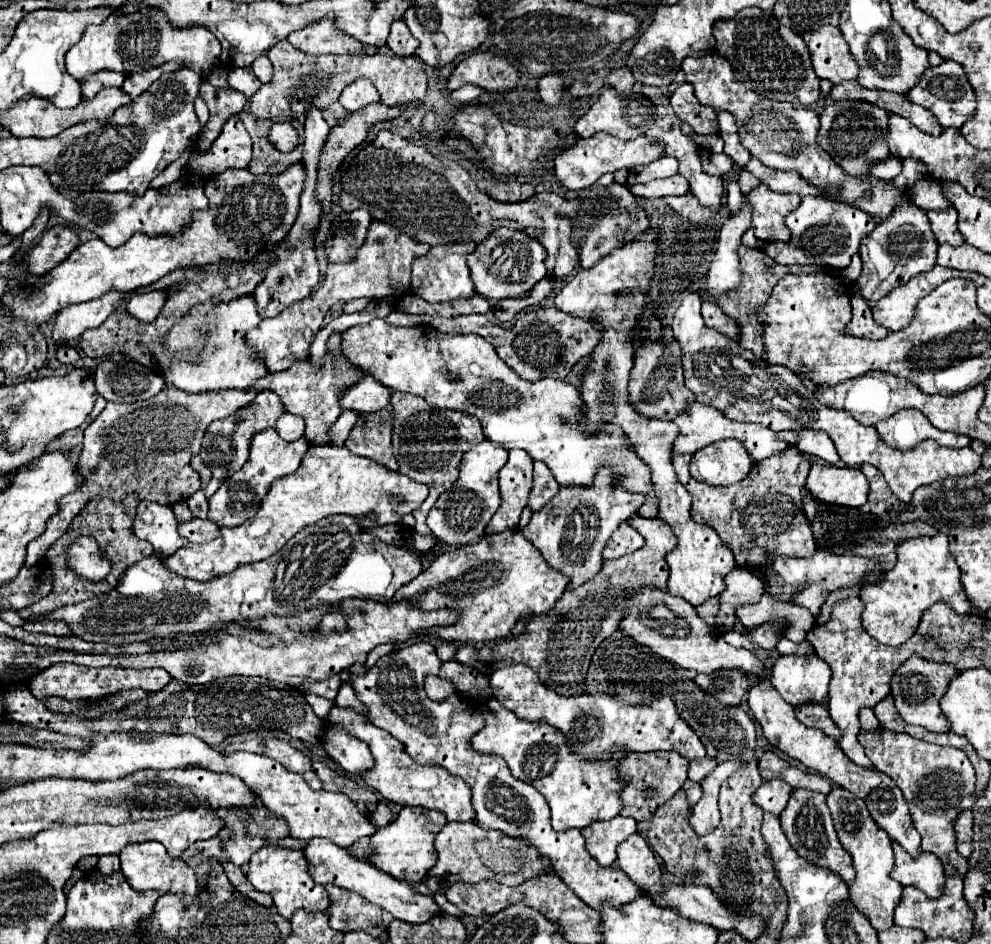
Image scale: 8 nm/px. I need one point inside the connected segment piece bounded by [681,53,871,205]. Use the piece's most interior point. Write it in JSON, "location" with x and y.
{"location":[782,137]}

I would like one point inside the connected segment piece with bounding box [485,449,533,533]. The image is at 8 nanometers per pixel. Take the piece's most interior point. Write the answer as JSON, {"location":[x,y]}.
{"location":[515,478]}

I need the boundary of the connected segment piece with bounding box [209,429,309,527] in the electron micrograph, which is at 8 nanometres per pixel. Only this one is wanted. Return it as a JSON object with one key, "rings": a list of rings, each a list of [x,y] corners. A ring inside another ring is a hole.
{"rings":[[[275,429],[257,433],[251,441],[251,453],[249,453],[247,463],[229,479],[225,479],[221,487],[217,489],[217,493],[209,499],[209,519],[215,521],[219,527],[223,525],[237,527],[245,523],[247,519],[251,519],[261,507],[261,501],[265,499],[273,481],[285,475],[293,475],[299,469],[301,459],[307,451],[309,451],[309,443],[303,437],[297,441],[283,441]]]}

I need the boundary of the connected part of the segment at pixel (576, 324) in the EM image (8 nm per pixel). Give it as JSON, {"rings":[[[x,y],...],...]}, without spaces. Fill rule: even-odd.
{"rings":[[[527,307],[521,313],[515,315],[511,323],[499,325],[491,323],[487,315],[457,315],[457,319],[443,319],[433,317],[431,325],[435,331],[441,333],[477,333],[485,337],[495,349],[497,355],[521,377],[527,381],[537,381],[545,377],[553,379],[565,379],[571,371],[571,367],[585,355],[593,353],[597,347],[603,327],[593,319],[579,319],[575,315],[567,315],[565,311],[559,311],[555,307],[543,309],[543,307]]]}

